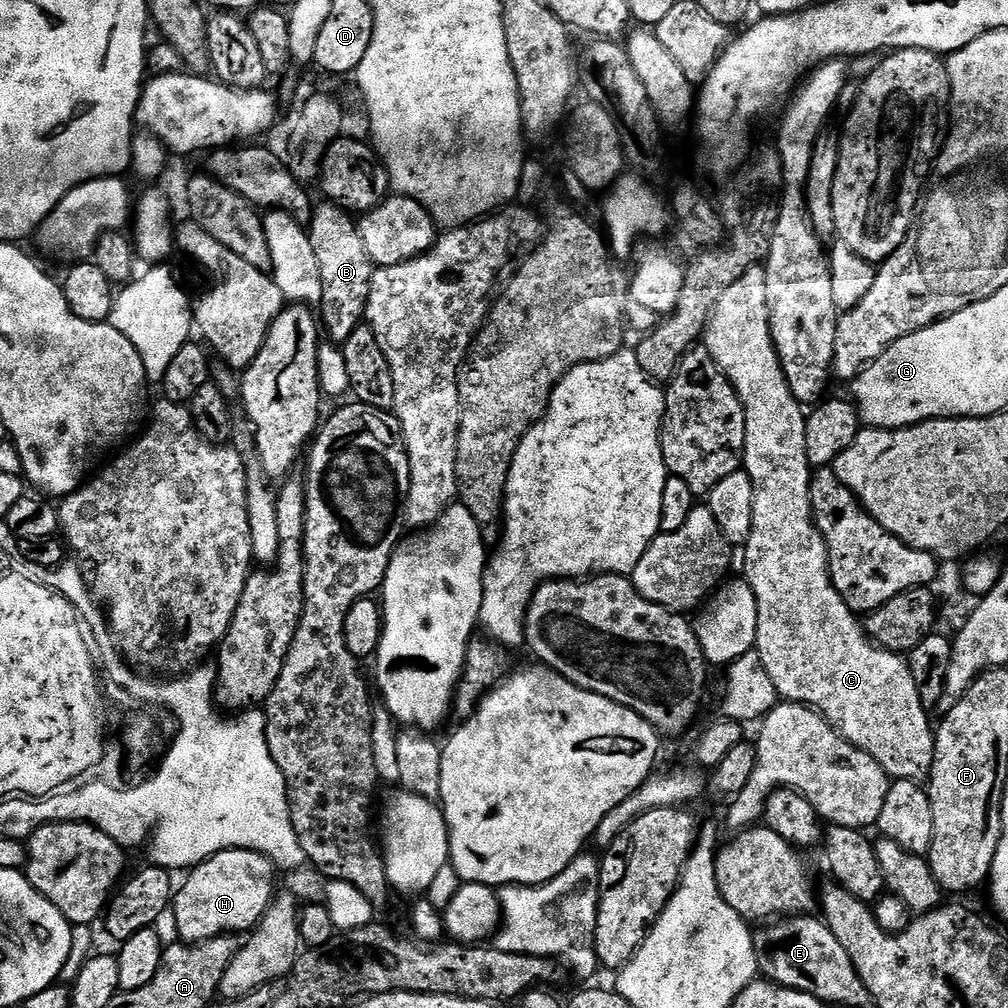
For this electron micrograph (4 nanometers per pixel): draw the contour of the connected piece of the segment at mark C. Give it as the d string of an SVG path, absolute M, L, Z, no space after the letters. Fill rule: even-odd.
M763 267L748 268L746 274L742 274L742 278L738 278L738 282L734 282L730 286L730 290L726 290L726 294L722 294L722 298L718 298L718 306L712 312L708 329L704 332L702 344L714 358L714 362L718 362L722 374L726 374L726 378L734 386L746 414L746 446L744 447L742 468L743 471L747 472L754 486L754 522L750 530L750 538L742 548L742 552L744 552L742 576L754 590L754 598L758 602L758 634L756 635L754 651L761 656L766 673L770 674L770 679L774 682L780 698L794 704L807 704L808 707L815 708L821 716L832 723L833 728L840 733L842 739L848 740L856 748L861 748L866 754L870 754L870 758L874 758L874 762L878 762L878 766L882 766L882 770L892 780L923 781L932 770L936 733L934 724L928 721L929 709L924 707L922 698L918 694L918 686L914 686L914 678L912 672L908 669L907 659L899 652L891 652L880 647L879 644L875 644L868 637L861 617L853 612L852 607L841 598L838 590L832 585L832 575L828 569L828 547L824 541L824 535L818 530L816 518L812 514L812 473L814 469L809 464L806 454L806 422L808 418L805 409L794 398L794 394L786 382L786 374L780 365L780 355L776 349L776 343L772 337L772 327L770 326L770 306L766 296L766 274Z

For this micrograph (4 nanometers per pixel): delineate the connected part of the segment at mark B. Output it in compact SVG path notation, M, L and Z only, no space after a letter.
M317 203L306 231L310 238L310 246L314 246L314 254L318 258L322 274L322 311L324 311L324 316L322 312L322 328L327 339L340 346L346 338L350 338L350 334L354 334L356 328L365 323L374 265L366 254L366 246L362 246L362 234L353 213L344 211L337 204Z

